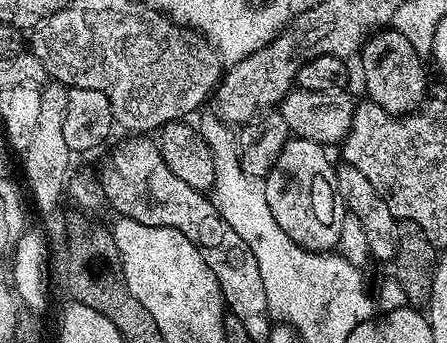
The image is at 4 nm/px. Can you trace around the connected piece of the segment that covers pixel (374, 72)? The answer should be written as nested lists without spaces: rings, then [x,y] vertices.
[[[383,28],[372,33],[363,44],[362,58],[363,86],[367,89],[366,97],[370,101],[385,108],[385,112],[396,116],[420,109],[421,103],[428,97],[427,70],[423,67],[424,59],[415,49],[415,45],[409,40],[405,40],[405,36],[401,36],[401,32]]]

